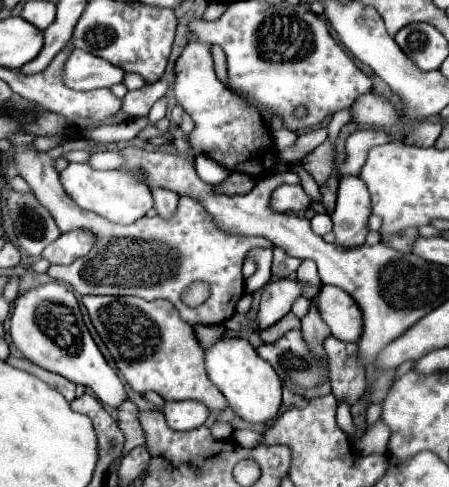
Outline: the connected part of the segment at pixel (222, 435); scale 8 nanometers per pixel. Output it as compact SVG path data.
M215 422L215 424L211 426L211 434L213 434L213 438L217 438L217 440L227 440L227 438L231 438L231 434L233 434L233 426L227 424L227 422Z

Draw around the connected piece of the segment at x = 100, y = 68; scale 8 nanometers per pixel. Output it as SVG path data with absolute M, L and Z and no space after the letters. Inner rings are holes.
M73 50L63 66L63 84L73 90L109 88L123 80L123 70L83 50Z

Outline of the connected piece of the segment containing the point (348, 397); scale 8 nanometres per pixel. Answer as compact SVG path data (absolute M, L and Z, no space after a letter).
M327 336L323 348L329 358L331 394L337 402L347 402L349 406L355 404L367 388L367 376L363 374L363 364L359 364L357 344Z

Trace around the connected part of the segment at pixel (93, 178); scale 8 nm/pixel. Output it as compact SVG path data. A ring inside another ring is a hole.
M71 162L61 172L61 184L73 198L73 202L77 202L81 208L91 210L117 224L131 224L145 216L147 210L153 206L151 190L145 186L145 180L137 172L129 174L125 170L95 170L89 164Z

